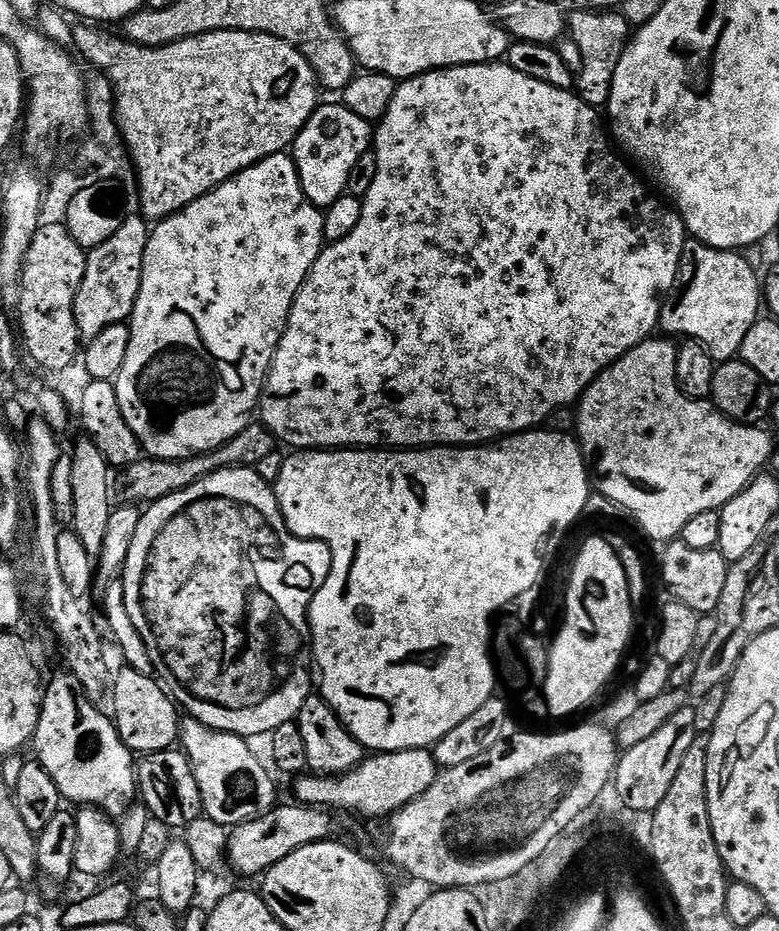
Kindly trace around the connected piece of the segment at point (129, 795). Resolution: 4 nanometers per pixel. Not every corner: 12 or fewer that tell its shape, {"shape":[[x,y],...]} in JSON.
{"shape":[[61,670],[35,759],[67,803],[123,817],[138,764],[113,717]]}

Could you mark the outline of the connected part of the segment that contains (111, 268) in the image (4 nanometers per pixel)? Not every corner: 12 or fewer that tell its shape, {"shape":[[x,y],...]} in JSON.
{"shape":[[125,215],[87,253],[74,318],[81,341],[131,321],[150,224]]}

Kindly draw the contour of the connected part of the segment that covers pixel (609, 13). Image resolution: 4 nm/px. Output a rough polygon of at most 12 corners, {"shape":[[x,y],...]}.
{"shape":[[616,10],[573,11],[571,40],[582,54],[574,91],[603,109],[630,43]]}

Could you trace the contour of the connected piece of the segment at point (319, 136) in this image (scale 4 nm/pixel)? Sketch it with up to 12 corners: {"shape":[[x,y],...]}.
{"shape":[[321,103],[290,149],[302,190],[326,210],[347,193],[373,125]]}

